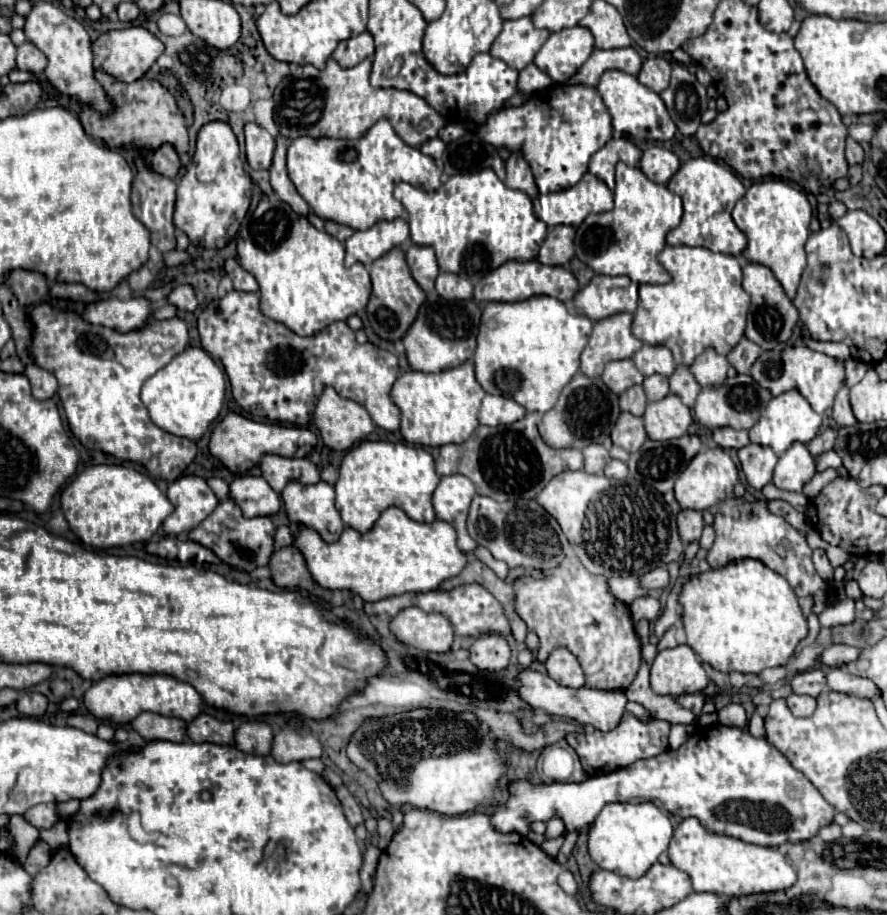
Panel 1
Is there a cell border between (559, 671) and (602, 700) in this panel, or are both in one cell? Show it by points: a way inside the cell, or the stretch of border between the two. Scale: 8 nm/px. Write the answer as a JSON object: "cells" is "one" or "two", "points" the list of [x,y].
{"cells":"two","points":[[543,670],[548,672],[548,675],[556,683],[564,687],[581,689],[585,686]]}

